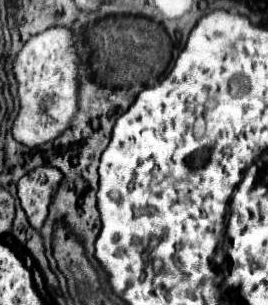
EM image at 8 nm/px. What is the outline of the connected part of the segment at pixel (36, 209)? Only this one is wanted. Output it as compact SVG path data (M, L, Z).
M48 165L36 167L18 181L18 199L34 229L38 231L42 229L56 187L60 187L62 181L64 181L62 171Z

